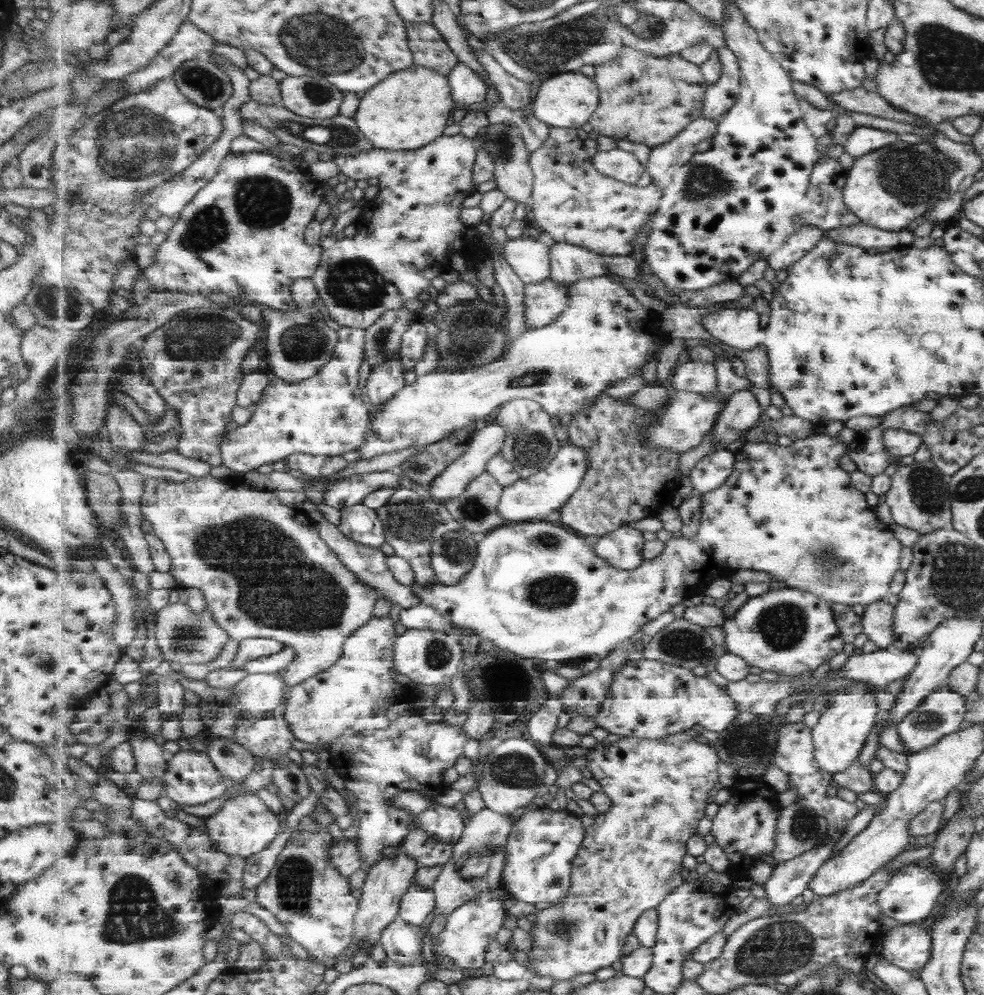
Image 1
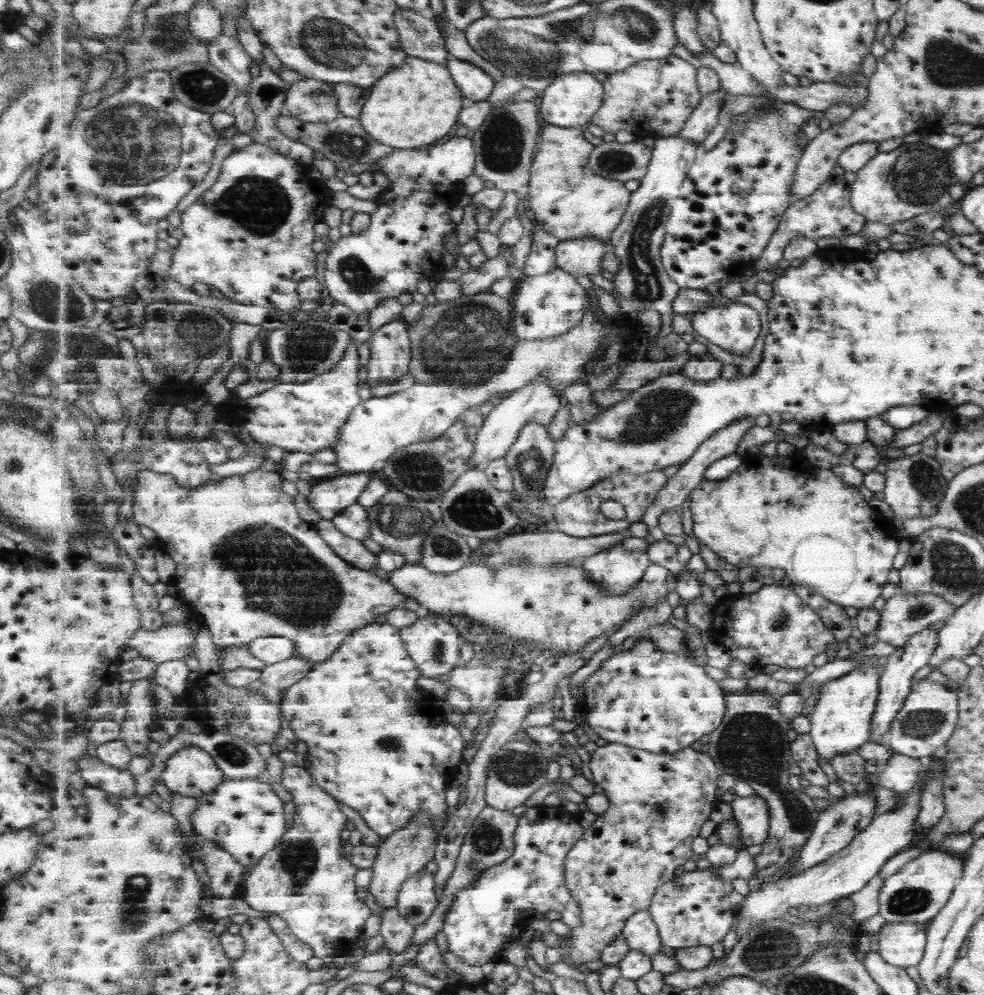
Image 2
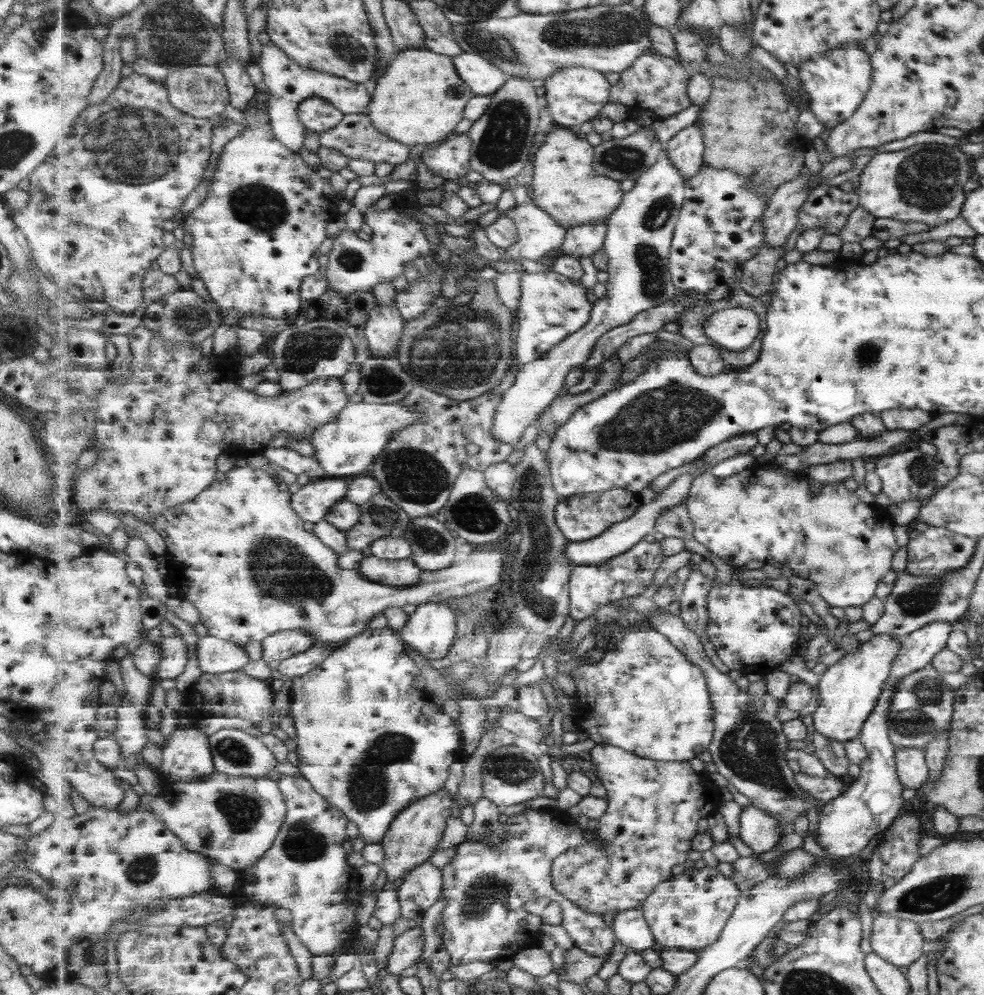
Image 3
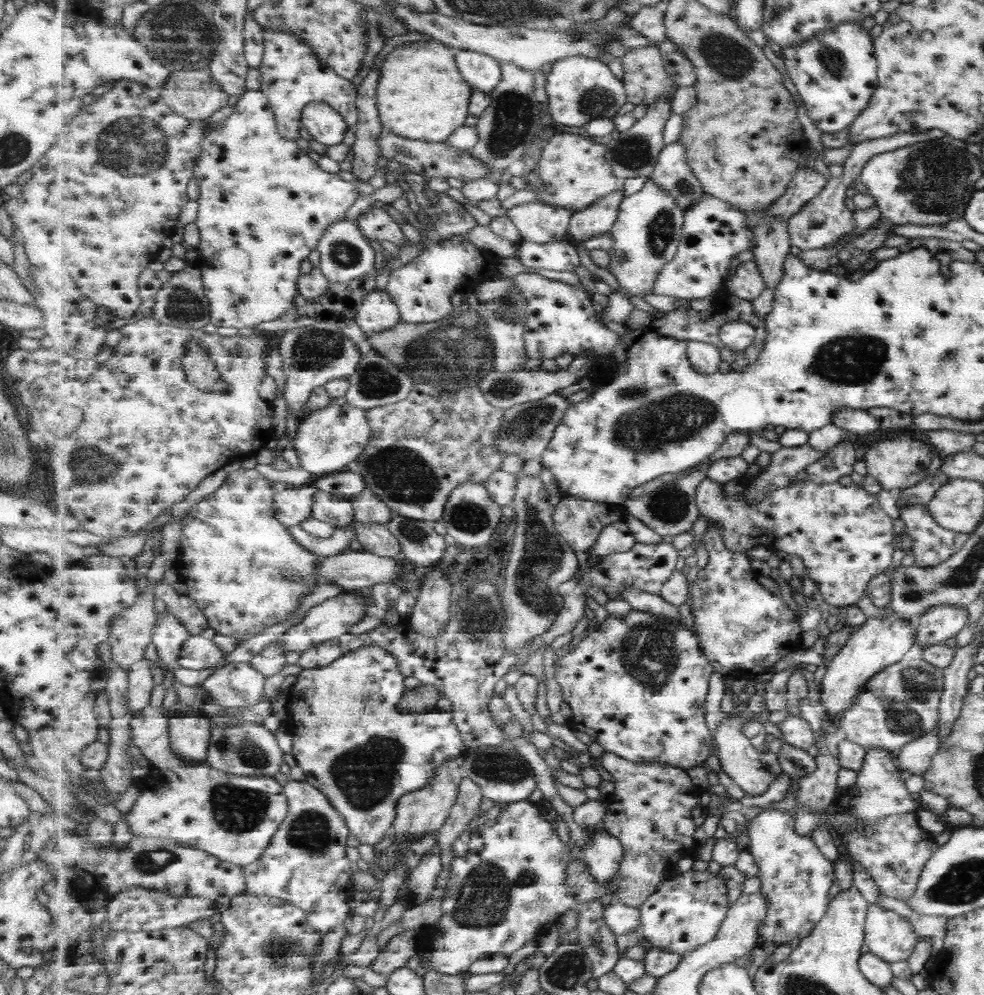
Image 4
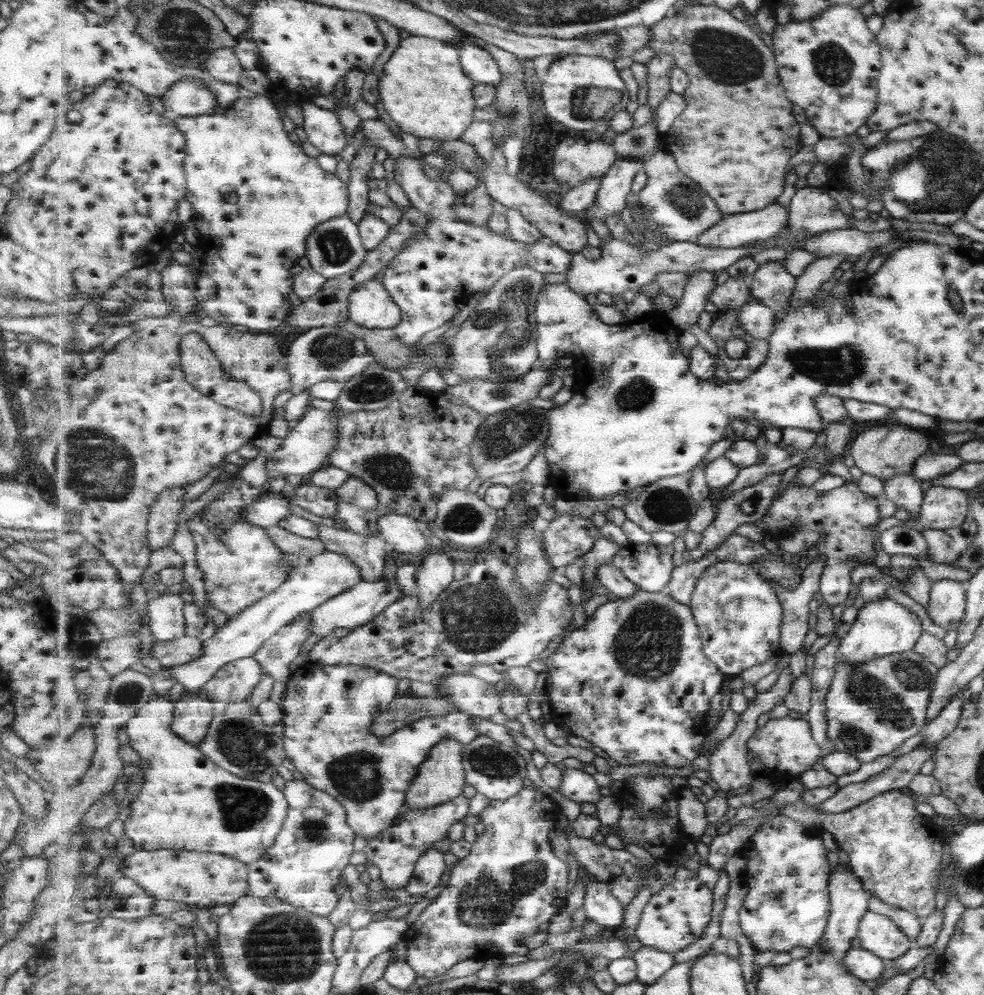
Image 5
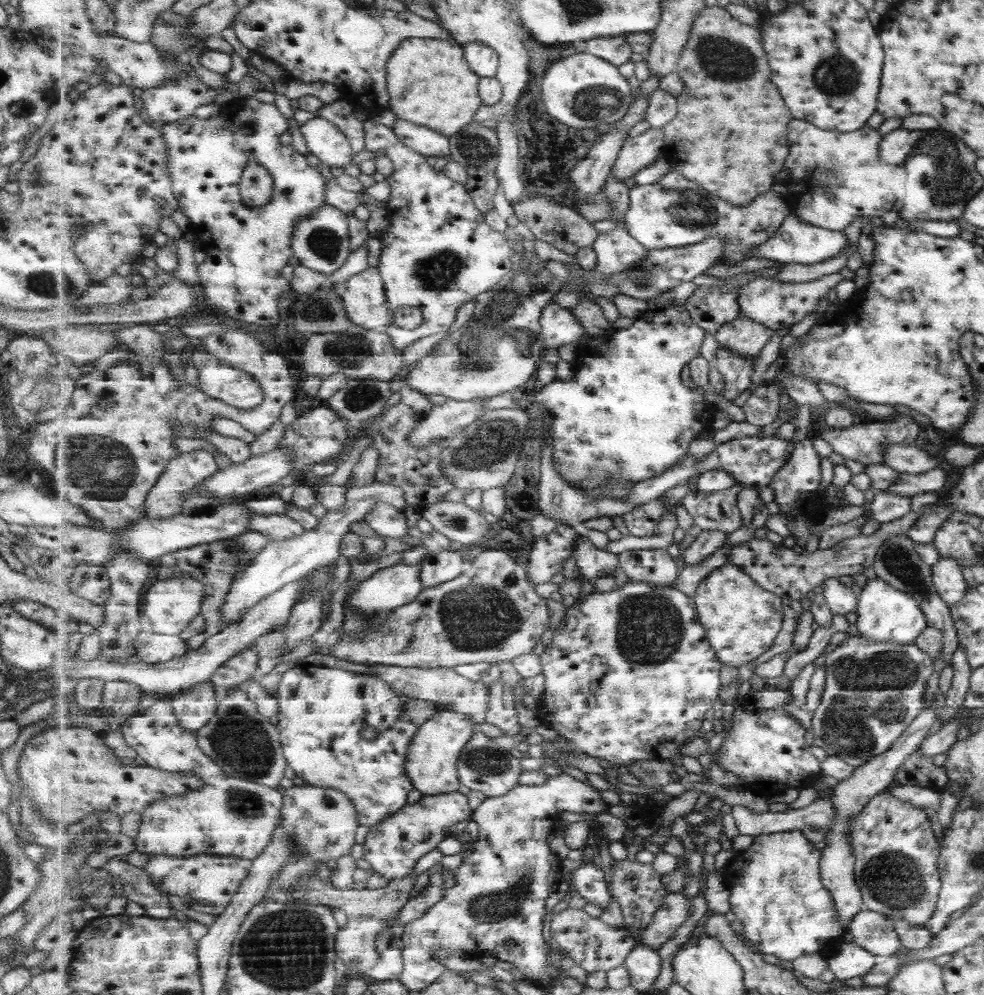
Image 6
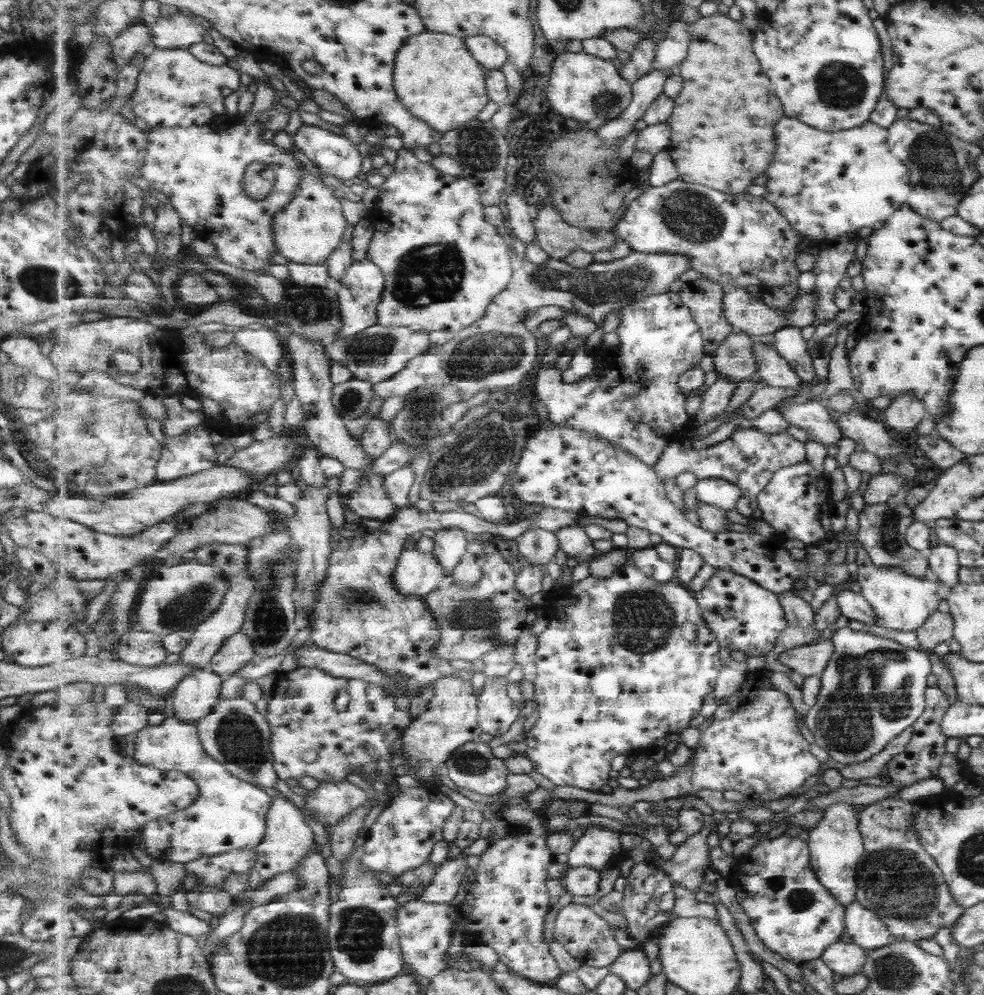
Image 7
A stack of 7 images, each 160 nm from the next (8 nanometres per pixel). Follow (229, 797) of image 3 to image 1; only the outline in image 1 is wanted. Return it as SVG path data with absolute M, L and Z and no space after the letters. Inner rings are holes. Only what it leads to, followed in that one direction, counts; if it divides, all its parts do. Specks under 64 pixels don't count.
M257 792L239 793L224 802L220 811L205 821L208 835L215 842L217 852L239 855L245 858L266 850L279 834L279 826L284 823L283 816L267 808L267 804L257 796Z

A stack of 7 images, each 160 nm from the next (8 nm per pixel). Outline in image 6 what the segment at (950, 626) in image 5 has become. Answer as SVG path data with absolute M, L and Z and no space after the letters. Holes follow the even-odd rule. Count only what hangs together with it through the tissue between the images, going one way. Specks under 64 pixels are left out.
M940 557L930 567L930 572L933 587L945 606L955 606L965 596L967 586L956 560Z

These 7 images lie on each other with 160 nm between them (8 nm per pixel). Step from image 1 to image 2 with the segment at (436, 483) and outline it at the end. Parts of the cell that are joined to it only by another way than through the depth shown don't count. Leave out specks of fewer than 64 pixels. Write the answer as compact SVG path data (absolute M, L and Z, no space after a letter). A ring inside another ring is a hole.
M543 375L525 385L519 390L514 390L493 405L492 410L486 416L482 429L478 432L478 440L475 443L475 452L470 460L473 469L487 468L488 462L507 456L509 449L518 440L520 433L528 422L537 424L551 424L561 408L561 400L556 393L556 388L550 385L548 378Z

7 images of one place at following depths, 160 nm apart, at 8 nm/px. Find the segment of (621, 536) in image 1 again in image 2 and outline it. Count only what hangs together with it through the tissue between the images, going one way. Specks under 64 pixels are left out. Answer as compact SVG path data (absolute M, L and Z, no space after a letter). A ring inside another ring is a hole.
M628 535L623 542L610 546L605 550L585 559L583 569L589 573L593 583L601 589L605 589L607 595L625 595L633 587L637 587L641 579L645 577L647 569L651 566L649 558L650 544L647 540Z

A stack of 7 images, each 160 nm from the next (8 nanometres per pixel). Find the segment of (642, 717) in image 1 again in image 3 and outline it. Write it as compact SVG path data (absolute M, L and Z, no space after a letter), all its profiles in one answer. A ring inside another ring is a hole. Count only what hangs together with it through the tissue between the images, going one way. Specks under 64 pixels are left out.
M631 625L627 630L605 634L603 637L608 645L599 649L603 652L601 660L591 663L583 655L569 674L576 683L575 699L579 710L588 717L585 722L579 722L579 726L585 728L589 737L595 743L619 746L643 758L657 761L693 760L701 756L703 750L709 750L716 729L715 704L703 669L654 629L641 630Z

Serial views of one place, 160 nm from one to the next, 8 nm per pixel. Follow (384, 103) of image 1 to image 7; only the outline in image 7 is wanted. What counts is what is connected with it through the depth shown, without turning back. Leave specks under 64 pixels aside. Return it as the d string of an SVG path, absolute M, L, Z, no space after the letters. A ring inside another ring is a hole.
M427 31L410 36L397 53L394 86L403 106L440 133L477 119L490 102L486 69L474 57L466 39L447 33Z

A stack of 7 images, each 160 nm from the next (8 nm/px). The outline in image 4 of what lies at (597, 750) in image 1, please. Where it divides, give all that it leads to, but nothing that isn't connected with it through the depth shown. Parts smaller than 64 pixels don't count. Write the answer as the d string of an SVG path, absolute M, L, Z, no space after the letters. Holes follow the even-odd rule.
M606 752L601 756L602 766L609 772L614 780L613 799L607 804L607 814L604 818L603 833L609 837L619 840L622 844L623 857L620 869L610 882L597 882L590 873L589 867L580 858L574 858L568 864L568 877L566 885L570 888L570 893L582 903L588 903L601 898L609 884L620 884L619 890L613 897L613 903L623 903L632 907L641 908L641 904L657 892L658 886L664 882L663 876L673 876L676 874L677 862L687 856L698 842L695 840L697 823L691 818L692 810L699 805L701 800L701 788L699 788L689 776L687 769L663 764L640 763L621 758L618 754Z

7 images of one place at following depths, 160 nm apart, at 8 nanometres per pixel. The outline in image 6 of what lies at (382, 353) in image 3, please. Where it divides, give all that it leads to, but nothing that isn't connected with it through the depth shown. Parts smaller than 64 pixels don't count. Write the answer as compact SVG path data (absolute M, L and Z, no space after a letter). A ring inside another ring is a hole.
M378 267L349 277L343 284L341 297L348 318L369 330L384 330L393 322L393 311L388 307L384 280Z

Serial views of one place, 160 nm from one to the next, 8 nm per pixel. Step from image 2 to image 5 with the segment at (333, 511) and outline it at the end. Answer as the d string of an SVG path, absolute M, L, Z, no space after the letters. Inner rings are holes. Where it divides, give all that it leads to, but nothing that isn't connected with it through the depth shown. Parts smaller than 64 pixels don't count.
M267 493L261 499L247 505L240 514L242 520L249 524L267 528L277 525L289 514L289 499L292 496Z

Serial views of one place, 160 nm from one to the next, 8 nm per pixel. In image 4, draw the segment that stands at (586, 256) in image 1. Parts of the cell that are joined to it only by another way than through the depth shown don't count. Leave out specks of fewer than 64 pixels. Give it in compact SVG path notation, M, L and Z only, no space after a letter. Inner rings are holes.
M617 189L595 201L591 206L586 206L585 210L573 214L568 239L573 244L579 245L597 234L611 233L624 197L624 190Z

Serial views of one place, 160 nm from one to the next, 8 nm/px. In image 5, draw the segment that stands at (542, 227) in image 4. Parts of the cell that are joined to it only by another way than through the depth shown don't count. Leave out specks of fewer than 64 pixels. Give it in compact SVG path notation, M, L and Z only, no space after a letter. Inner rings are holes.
M589 179L578 187L569 189L559 201L559 210L569 216L581 216L591 208L597 200L598 190L601 188L601 179Z

